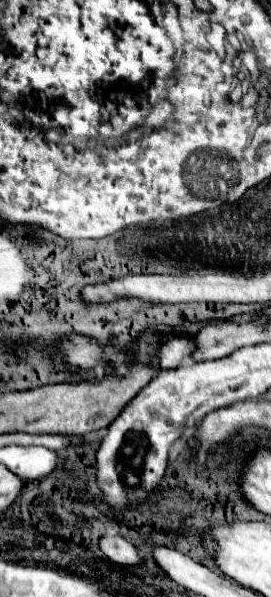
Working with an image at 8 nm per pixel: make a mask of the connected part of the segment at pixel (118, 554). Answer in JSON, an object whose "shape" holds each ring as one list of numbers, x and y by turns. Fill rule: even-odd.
{"shape":[[103,536,101,538,101,550,103,554,121,566,143,566,143,556,131,542,127,542,123,536]]}

